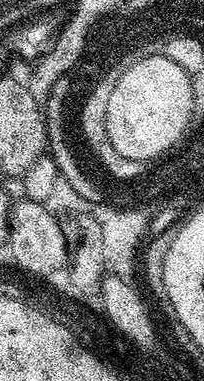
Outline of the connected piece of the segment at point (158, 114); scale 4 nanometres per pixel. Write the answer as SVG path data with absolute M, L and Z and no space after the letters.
M147 56L131 65L123 77L119 77L107 106L106 129L113 146L112 154L118 160L134 165L146 162L149 155L165 152L165 147L181 136L181 127L185 127L187 121L185 109L188 104L185 71L175 62L163 56Z

